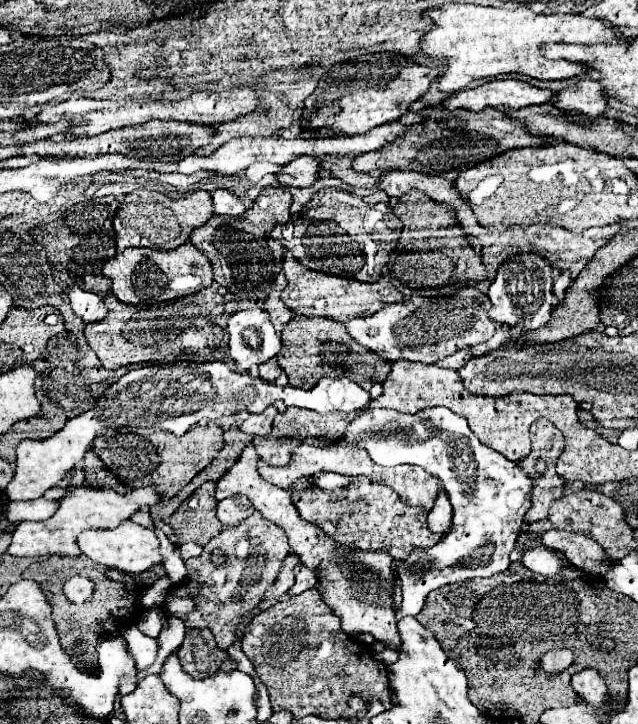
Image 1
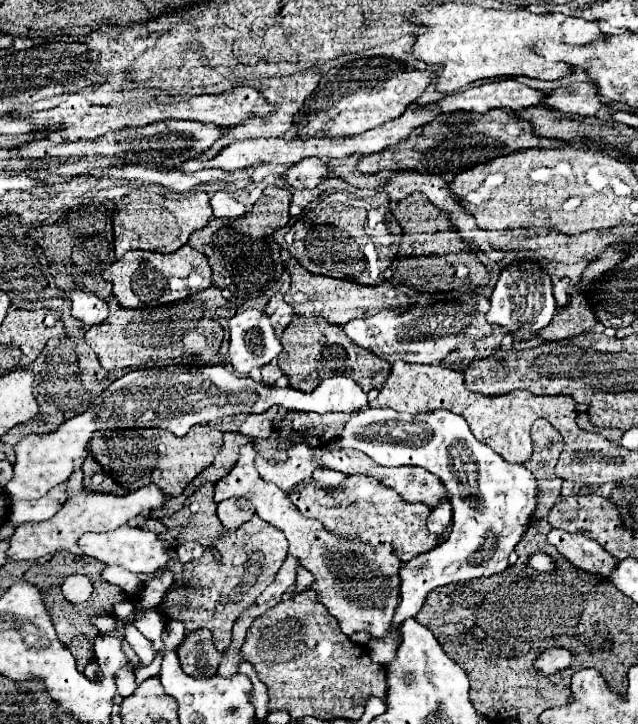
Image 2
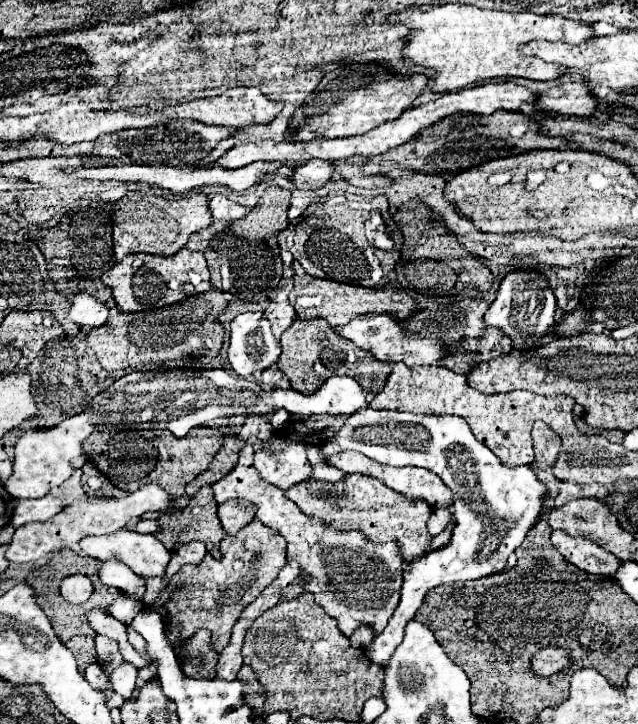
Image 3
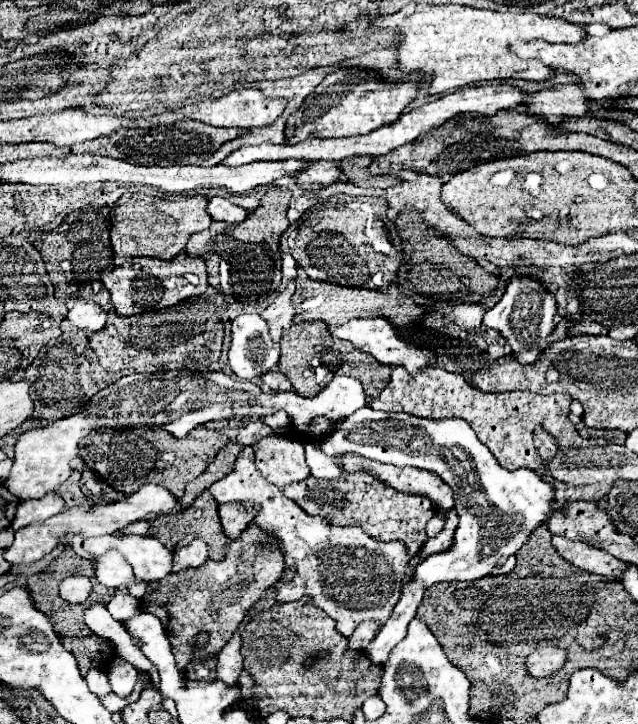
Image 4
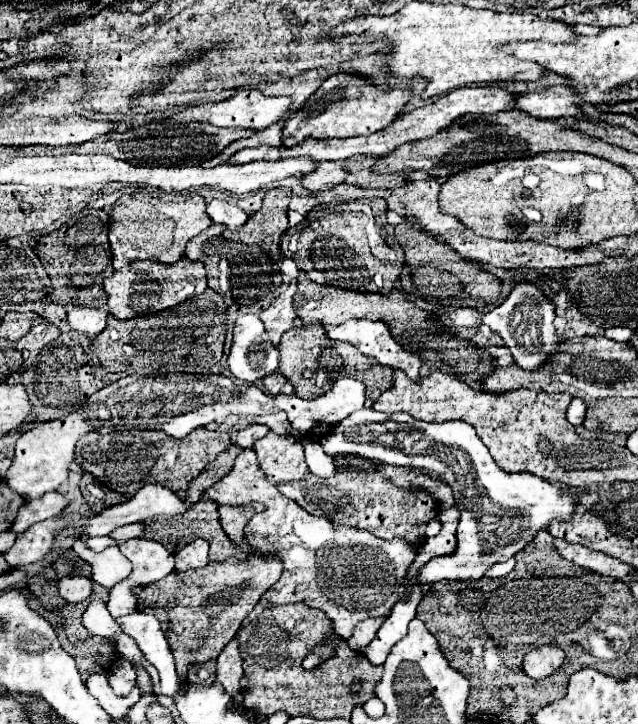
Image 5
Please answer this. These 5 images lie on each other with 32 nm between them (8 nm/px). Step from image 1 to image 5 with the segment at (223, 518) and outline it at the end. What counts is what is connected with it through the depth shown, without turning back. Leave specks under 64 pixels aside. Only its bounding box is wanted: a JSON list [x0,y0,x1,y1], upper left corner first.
[220,506,254,544]

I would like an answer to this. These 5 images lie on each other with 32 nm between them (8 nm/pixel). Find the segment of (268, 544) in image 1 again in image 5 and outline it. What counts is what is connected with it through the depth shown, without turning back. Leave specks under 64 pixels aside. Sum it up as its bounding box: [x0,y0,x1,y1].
[136,538,282,682]

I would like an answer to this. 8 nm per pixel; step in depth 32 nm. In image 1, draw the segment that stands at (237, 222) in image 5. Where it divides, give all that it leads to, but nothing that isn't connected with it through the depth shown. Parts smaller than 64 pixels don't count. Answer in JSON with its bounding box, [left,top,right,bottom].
[212,190,246,216]

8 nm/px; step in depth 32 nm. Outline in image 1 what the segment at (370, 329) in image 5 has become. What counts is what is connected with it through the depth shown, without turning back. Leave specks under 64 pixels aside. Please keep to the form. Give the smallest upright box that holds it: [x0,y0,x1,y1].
[346,288,496,364]

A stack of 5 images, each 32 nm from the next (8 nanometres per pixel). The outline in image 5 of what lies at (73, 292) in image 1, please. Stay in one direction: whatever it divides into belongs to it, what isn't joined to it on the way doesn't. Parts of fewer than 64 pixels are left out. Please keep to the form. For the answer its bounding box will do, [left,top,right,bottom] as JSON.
[68,306,106,338]

